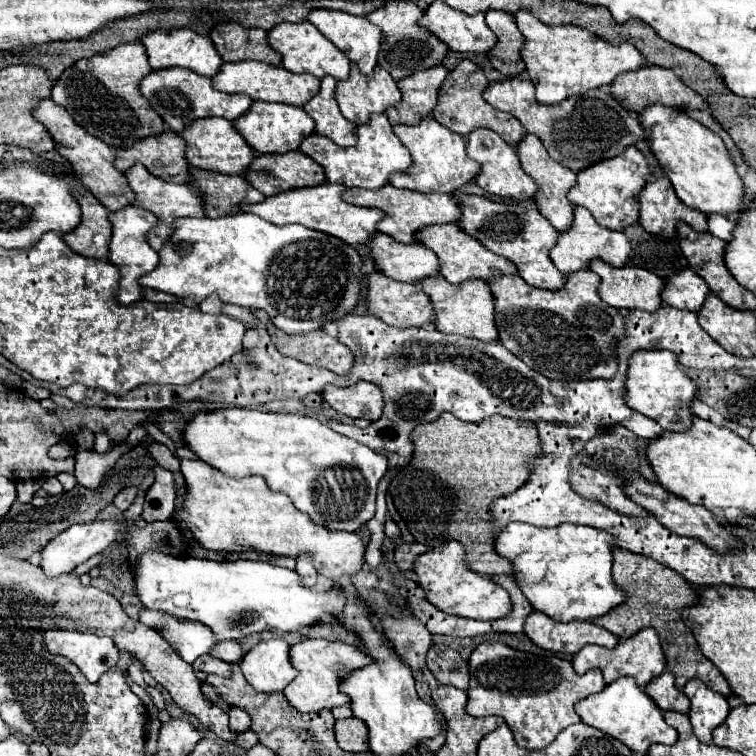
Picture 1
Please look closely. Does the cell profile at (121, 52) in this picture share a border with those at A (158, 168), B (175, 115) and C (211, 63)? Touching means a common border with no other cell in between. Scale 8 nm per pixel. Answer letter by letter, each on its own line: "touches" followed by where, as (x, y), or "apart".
A: touches (141, 138)
B: touches (148, 101)
C: touches (146, 55)

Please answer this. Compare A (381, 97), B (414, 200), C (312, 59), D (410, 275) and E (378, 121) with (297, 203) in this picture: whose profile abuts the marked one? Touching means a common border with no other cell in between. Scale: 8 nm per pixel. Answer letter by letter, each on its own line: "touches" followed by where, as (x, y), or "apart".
A: apart
B: touches (364, 207)
C: apart
D: touches (371, 238)
E: touches (336, 184)

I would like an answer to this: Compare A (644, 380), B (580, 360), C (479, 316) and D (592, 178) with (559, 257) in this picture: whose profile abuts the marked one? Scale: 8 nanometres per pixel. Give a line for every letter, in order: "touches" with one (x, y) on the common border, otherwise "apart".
A: apart
B: touches (577, 270)
C: apart
D: touches (596, 220)

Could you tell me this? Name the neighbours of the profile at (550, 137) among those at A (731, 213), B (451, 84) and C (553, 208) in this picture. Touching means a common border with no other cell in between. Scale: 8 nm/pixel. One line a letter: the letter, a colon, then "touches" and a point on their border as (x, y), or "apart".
A: touches (641, 126)
B: touches (501, 110)
C: touches (549, 154)

